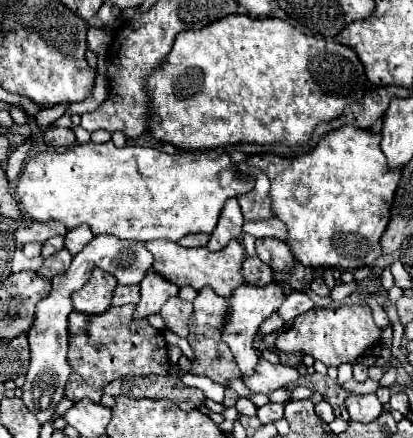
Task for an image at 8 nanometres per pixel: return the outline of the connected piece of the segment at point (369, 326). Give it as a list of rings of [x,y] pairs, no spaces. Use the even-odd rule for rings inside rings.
[[[343,305],[339,309],[311,309],[293,321],[293,327],[277,335],[275,347],[289,353],[309,353],[313,359],[323,361],[327,367],[353,363],[369,349],[379,345],[381,329],[373,321],[373,313],[367,305]]]

